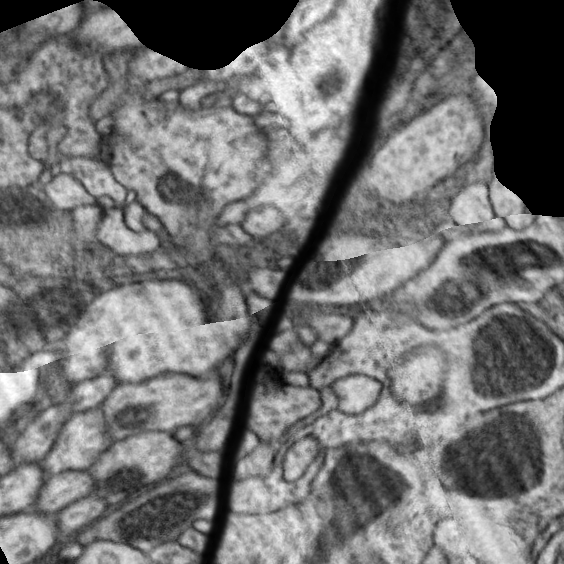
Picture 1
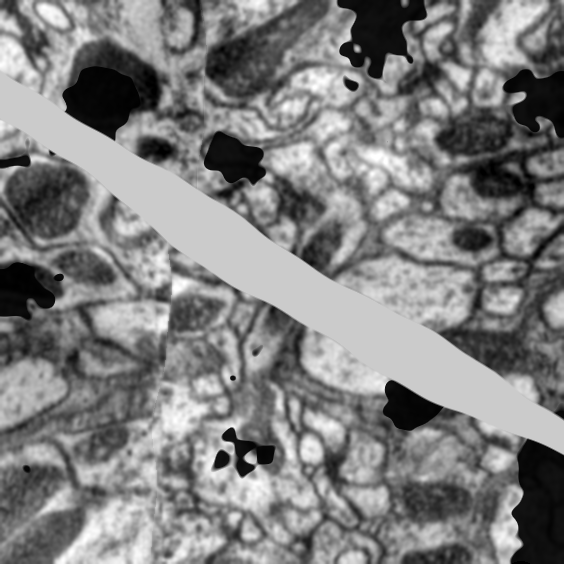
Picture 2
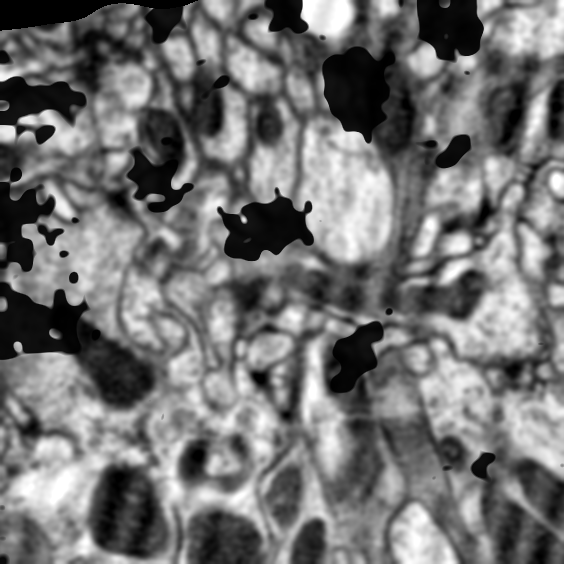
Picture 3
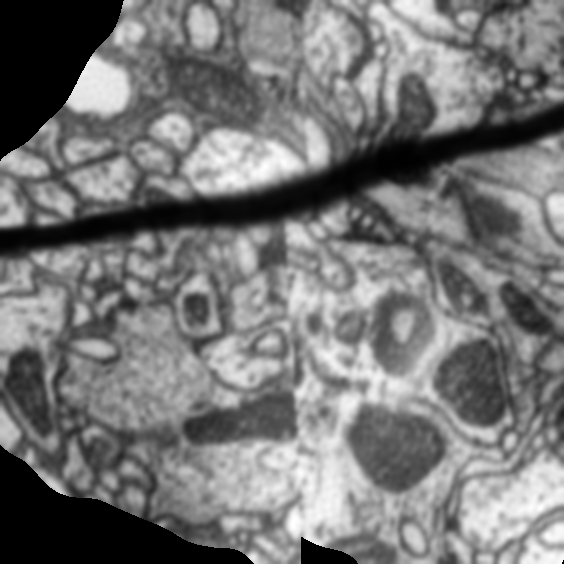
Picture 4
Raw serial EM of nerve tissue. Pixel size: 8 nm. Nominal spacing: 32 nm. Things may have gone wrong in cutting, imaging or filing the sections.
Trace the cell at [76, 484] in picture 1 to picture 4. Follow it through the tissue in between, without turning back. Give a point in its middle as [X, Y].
[52, 194]

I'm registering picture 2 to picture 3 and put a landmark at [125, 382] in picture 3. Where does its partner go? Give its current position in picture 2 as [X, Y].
[236, 70]

